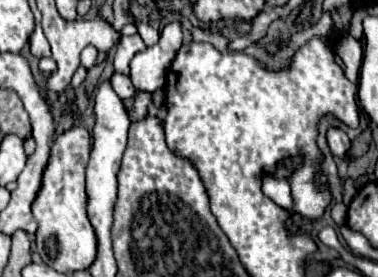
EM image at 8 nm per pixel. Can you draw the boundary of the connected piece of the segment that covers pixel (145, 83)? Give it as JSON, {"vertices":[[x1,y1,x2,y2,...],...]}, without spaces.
{"vertices":[[171,22,161,30,161,38,153,48,137,54,131,62,131,80,137,90,155,92,165,84,165,70,173,60,173,54,183,44,183,32,179,22]]}

